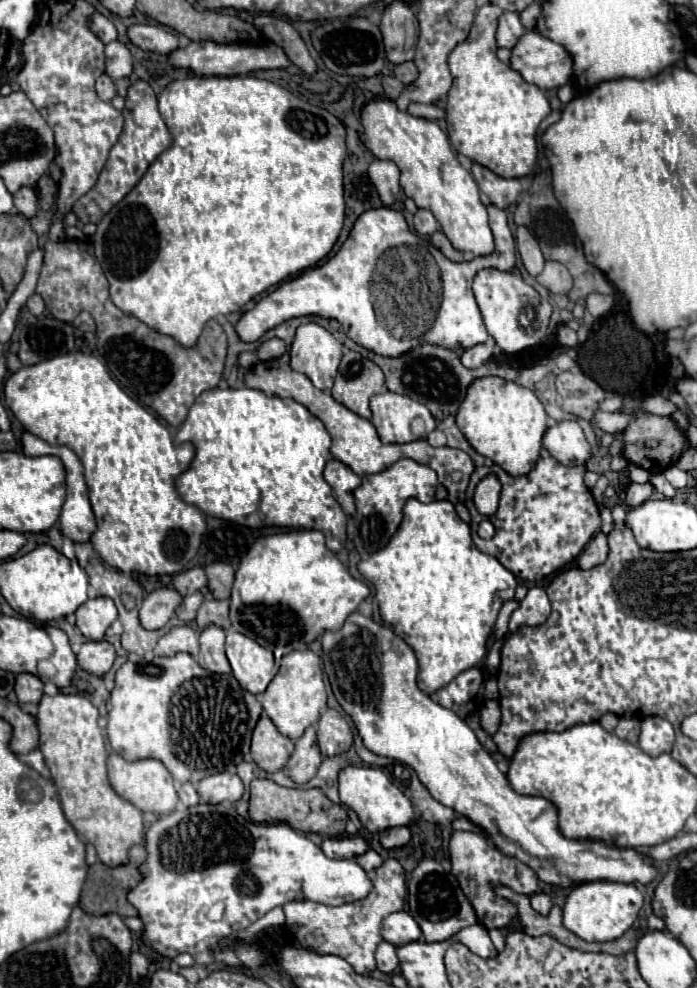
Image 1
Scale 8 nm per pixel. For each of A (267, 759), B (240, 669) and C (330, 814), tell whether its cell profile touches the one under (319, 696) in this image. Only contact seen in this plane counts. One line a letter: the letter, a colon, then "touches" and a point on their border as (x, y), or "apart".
A: touches (276, 727)
B: touches (270, 681)
C: apart

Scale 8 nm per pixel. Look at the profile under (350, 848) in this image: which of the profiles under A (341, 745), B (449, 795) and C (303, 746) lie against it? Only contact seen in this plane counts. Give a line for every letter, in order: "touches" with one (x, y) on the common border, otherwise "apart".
A: apart
B: apart
C: apart

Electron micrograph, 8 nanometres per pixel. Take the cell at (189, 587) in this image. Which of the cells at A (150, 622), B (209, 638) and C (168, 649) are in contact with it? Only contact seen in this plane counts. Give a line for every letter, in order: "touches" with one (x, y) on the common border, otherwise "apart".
A: touches (176, 590)
B: apart
C: apart

